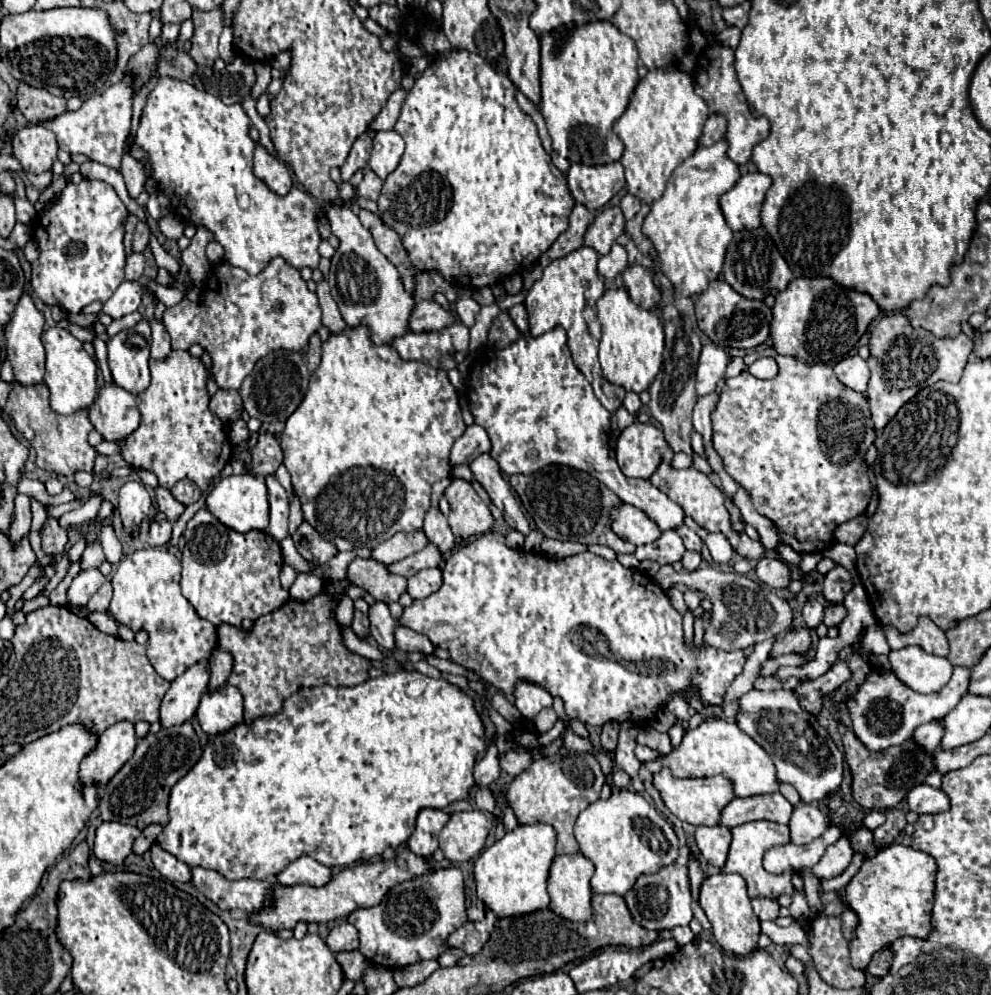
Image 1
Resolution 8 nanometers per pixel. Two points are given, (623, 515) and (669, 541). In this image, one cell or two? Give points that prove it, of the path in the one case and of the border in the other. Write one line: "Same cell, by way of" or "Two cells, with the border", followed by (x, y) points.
Two cells, with the border (636, 546), (651, 544), (653, 543), (653, 541), (657, 541), (657, 539), (661, 537), (662, 532)

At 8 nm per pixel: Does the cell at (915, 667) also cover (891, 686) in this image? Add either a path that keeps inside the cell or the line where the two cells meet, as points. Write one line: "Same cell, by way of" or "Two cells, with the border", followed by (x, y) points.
Two cells, with the border (890, 672), (913, 691), (931, 694), (943, 689), (952, 679), (954, 666)

